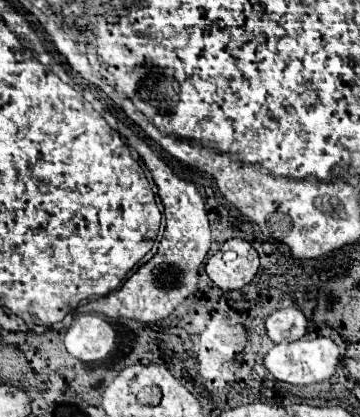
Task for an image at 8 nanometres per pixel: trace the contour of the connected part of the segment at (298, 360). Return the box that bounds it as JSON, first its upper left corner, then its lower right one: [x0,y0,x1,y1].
[263,335,339,385]

